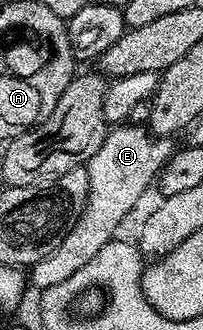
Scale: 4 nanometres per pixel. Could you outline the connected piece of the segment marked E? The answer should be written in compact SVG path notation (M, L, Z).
M132 122L106 131L103 146L99 146L99 150L95 150L95 154L87 165L89 193L83 214L77 219L75 226L71 226L71 234L67 234L67 238L63 238L63 242L59 242L59 246L55 250L51 250L51 254L47 254L47 258L43 258L38 264L32 265L28 269L27 276L32 287L34 284L34 289L40 290L47 286L55 286L58 282L67 282L67 278L71 278L71 274L83 270L83 266L87 266L87 262L91 262L91 258L95 258L95 254L99 254L99 250L103 250L103 246L107 246L107 242L115 239L118 235L117 227L128 218L129 211L140 202L141 195L149 188L149 183L152 180L154 183L160 177L165 165L169 163L169 157L174 155L173 143L174 141L169 138L154 138L144 127Z

